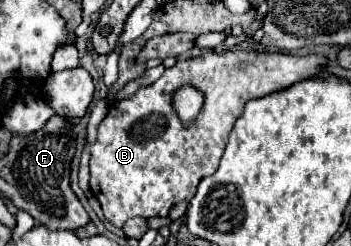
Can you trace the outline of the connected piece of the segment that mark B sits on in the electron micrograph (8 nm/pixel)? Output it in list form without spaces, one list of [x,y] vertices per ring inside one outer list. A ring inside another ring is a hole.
[[[207,51],[199,57],[191,59],[179,59],[171,69],[165,69],[165,73],[151,85],[137,89],[137,93],[129,99],[115,101],[109,107],[107,117],[97,127],[97,139],[91,145],[91,191],[99,199],[101,209],[107,213],[107,221],[111,221],[115,227],[123,227],[123,223],[131,217],[167,217],[169,209],[179,201],[193,199],[197,185],[203,177],[213,175],[219,167],[219,159],[223,155],[223,149],[227,145],[229,133],[243,113],[243,107],[249,99],[259,99],[275,91],[283,91],[299,81],[305,81],[309,77],[319,77],[321,69],[325,67],[327,59],[321,55],[285,55],[285,53],[265,53],[265,51],[229,51],[229,53],[215,53]],[[183,85],[195,85],[199,91],[203,91],[205,103],[203,111],[199,113],[197,123],[191,123],[191,127],[185,127],[181,119],[177,117],[177,111],[173,107],[173,95]]]

